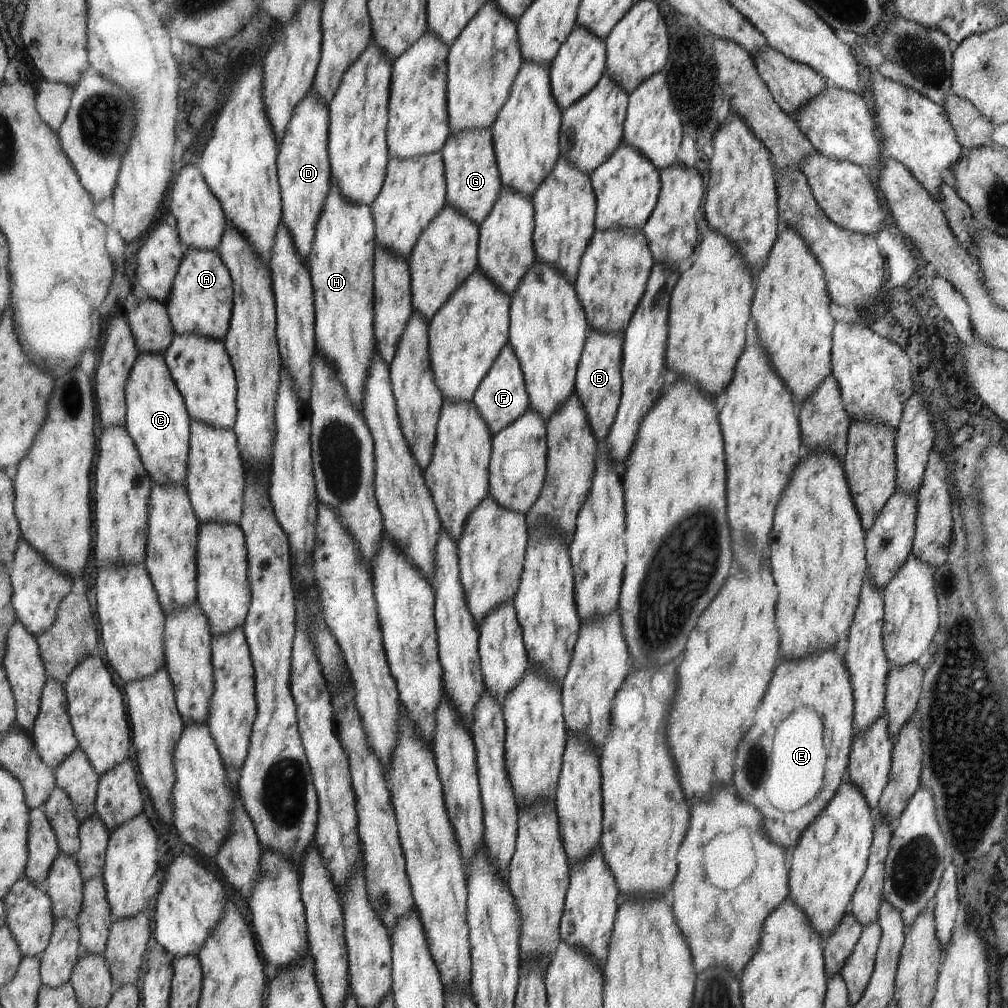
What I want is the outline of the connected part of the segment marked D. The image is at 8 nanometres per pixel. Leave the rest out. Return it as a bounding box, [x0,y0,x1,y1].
[278,88,333,261]

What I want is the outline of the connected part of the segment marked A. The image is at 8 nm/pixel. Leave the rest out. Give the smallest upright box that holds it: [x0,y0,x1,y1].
[167,250,234,342]

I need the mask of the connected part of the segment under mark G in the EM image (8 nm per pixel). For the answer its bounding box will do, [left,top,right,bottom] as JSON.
[442,128,504,226]

